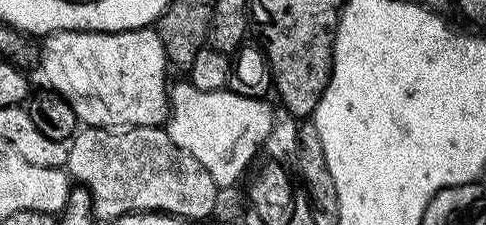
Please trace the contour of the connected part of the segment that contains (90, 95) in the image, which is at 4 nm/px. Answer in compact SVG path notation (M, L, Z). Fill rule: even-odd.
M138 27L132 31L56 31L54 35L48 35L41 43L41 72L47 78L46 86L52 91L59 92L73 105L73 113L80 124L88 127L106 127L108 129L122 129L129 127L160 126L169 114L169 82L167 83L167 70L169 64L165 45L161 45L161 37L158 30L151 27Z

